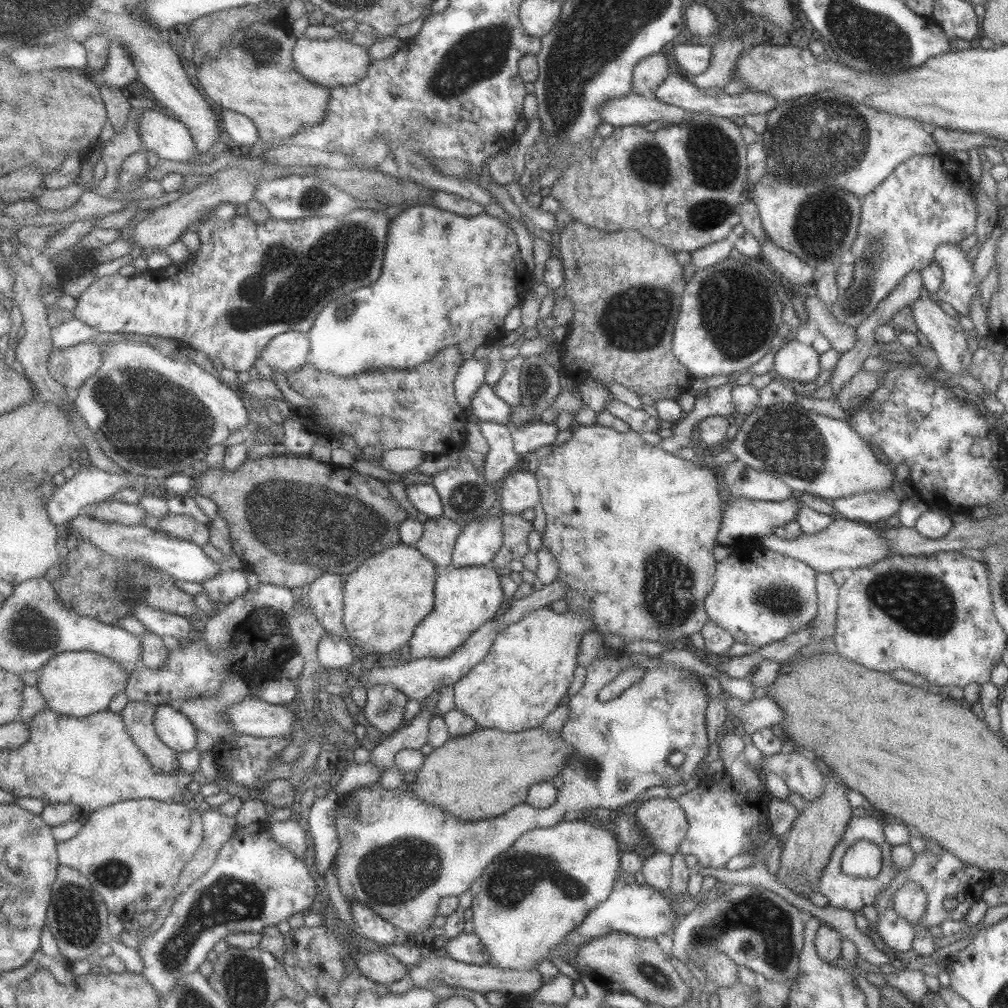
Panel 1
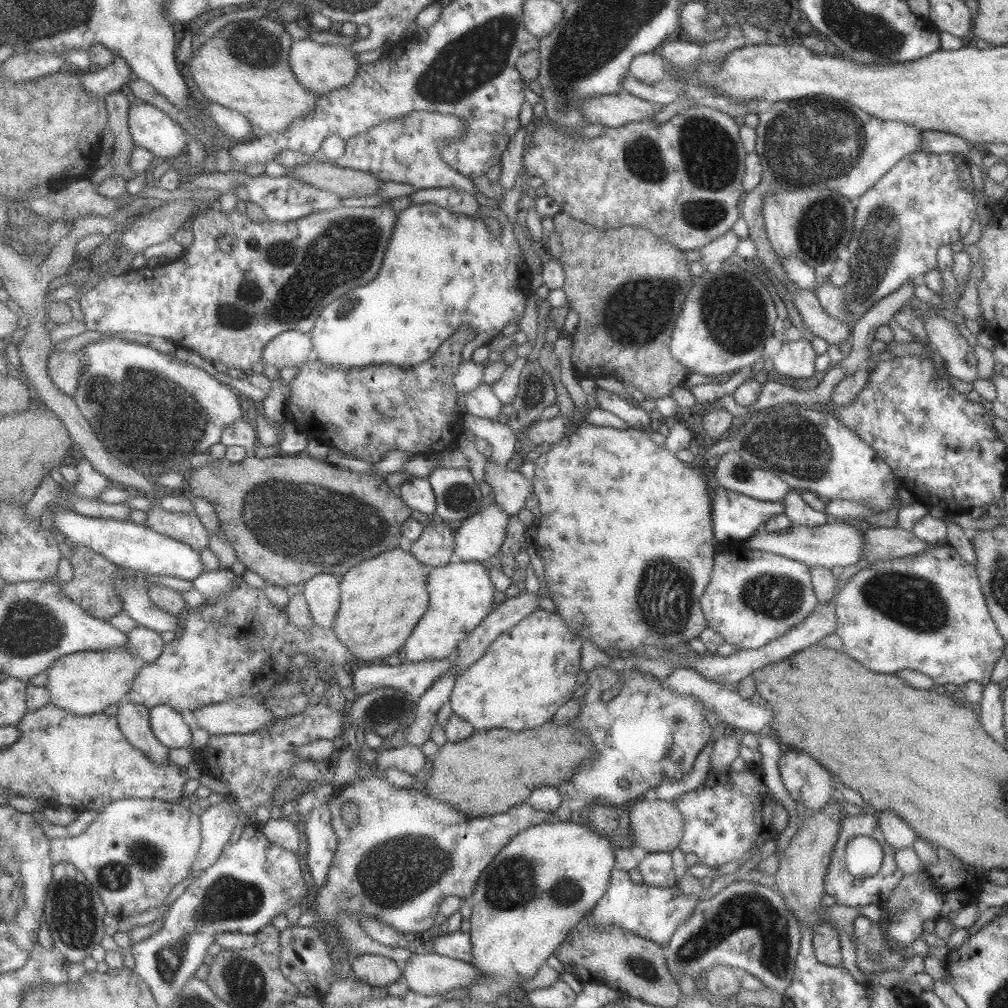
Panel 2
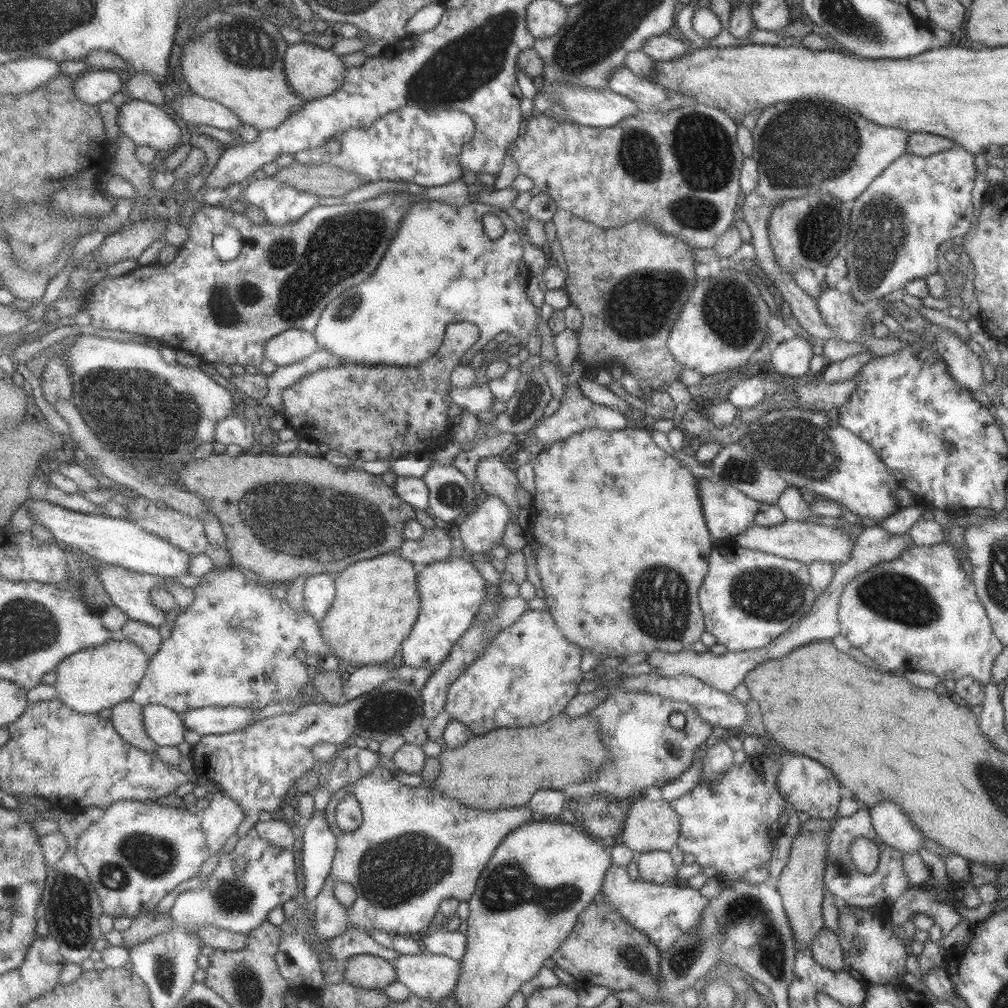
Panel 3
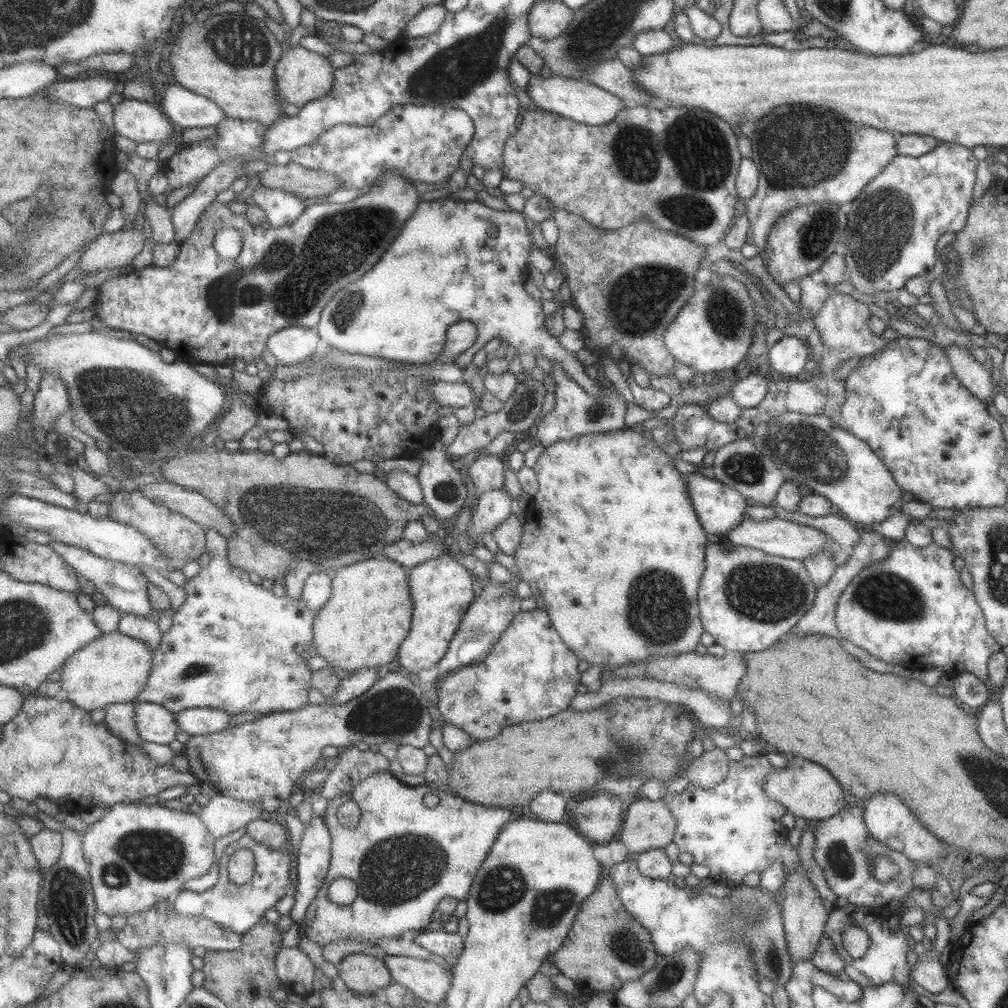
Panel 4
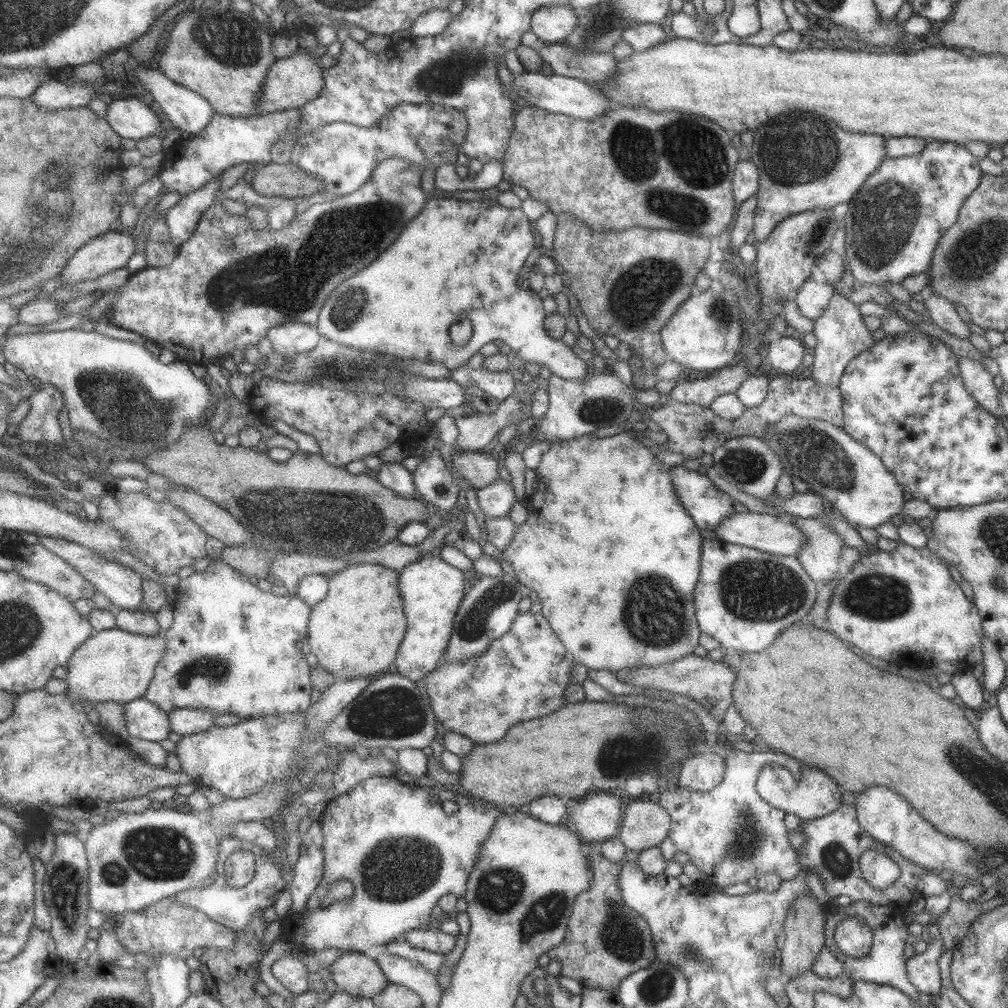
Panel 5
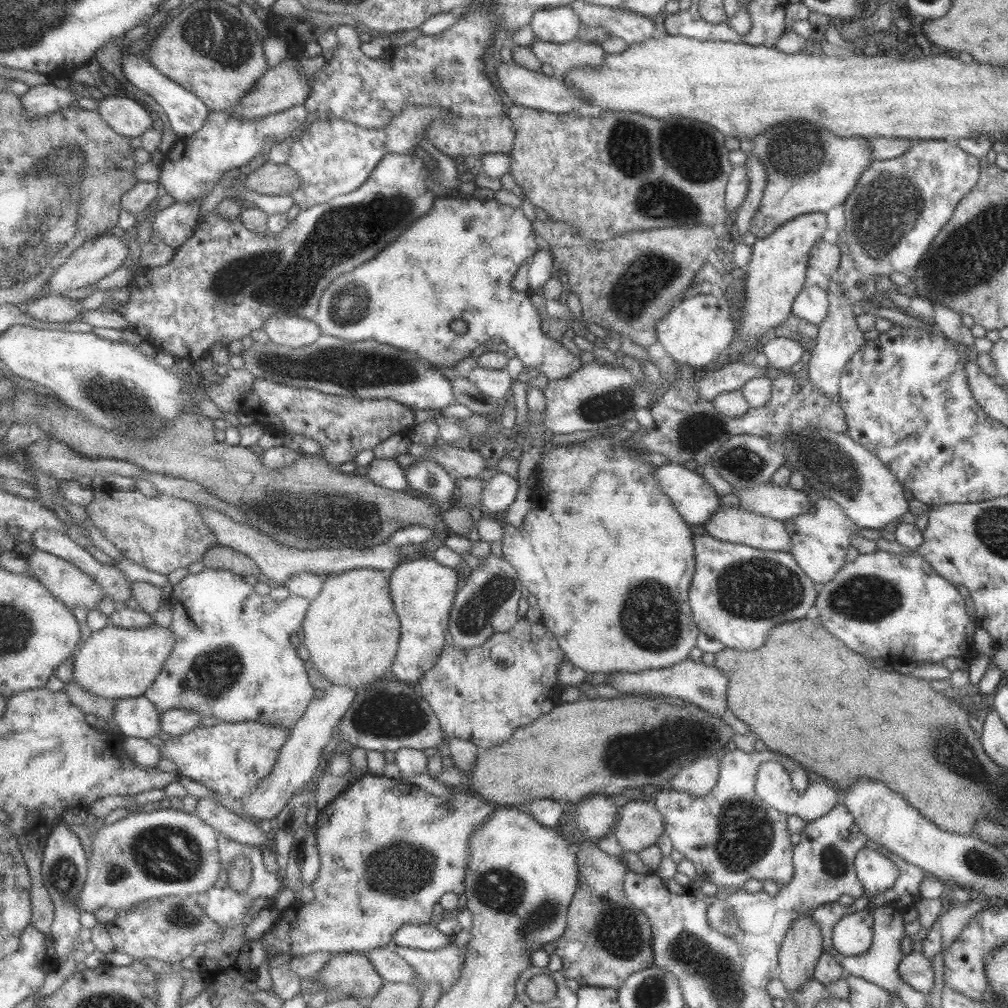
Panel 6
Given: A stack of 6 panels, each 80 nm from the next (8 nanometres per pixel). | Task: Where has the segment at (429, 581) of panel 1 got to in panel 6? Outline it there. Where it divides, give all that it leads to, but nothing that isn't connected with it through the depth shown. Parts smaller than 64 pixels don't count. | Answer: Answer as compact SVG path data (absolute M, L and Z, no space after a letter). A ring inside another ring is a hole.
M356 568L341 574L331 574L324 581L317 598L311 601L309 612L303 621L302 641L307 646L311 661L333 685L365 689L390 676L398 656L402 639L402 619L390 595L389 571L374 568Z

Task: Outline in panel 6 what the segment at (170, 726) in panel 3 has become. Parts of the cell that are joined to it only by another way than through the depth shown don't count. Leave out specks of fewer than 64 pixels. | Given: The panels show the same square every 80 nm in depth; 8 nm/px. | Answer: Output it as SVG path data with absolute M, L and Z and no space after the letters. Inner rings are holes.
M125 698L115 706L115 725L119 725L121 735L148 739L163 732L162 711L147 698Z

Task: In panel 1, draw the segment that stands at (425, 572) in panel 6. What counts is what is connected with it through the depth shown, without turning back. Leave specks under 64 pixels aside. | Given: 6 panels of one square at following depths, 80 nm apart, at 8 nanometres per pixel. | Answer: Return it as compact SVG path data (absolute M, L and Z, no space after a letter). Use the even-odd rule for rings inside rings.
M451 566L437 575L436 603L431 614L416 628L410 640L411 658L445 658L454 655L473 632L497 616L503 604L501 570L490 566Z

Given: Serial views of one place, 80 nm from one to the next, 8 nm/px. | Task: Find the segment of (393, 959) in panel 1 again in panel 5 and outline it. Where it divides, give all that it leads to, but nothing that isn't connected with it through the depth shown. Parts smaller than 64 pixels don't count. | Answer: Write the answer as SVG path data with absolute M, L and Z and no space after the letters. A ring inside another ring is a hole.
M345 952L329 968L342 991L361 998L377 999L390 983L376 959L359 952Z

